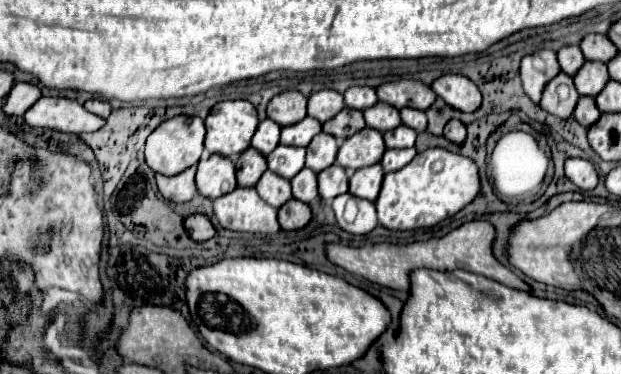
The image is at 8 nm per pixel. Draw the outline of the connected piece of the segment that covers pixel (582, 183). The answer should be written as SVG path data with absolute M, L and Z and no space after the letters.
M566 159L566 177L582 191L592 191L600 183L594 165L584 159Z

